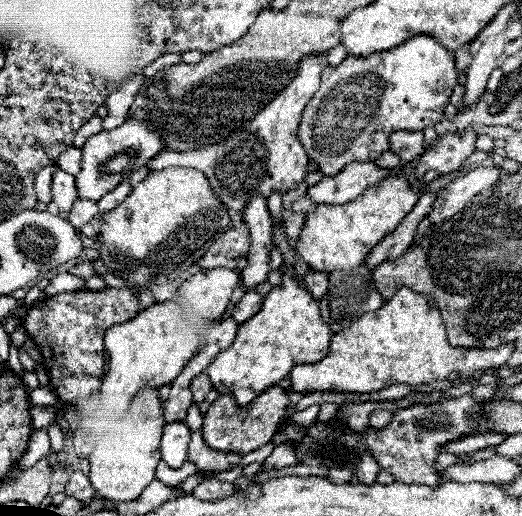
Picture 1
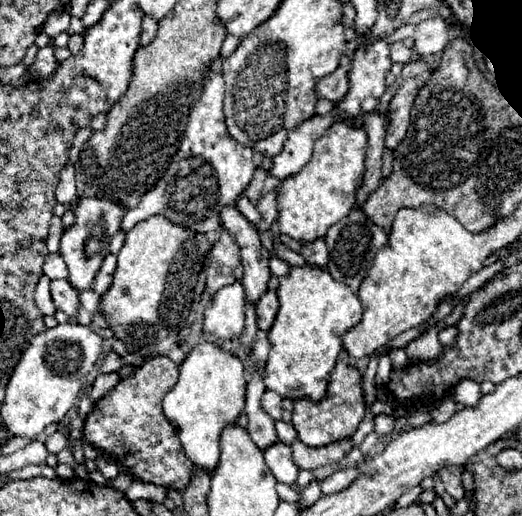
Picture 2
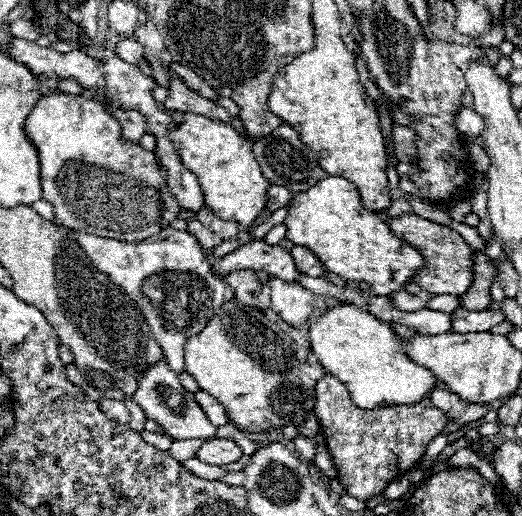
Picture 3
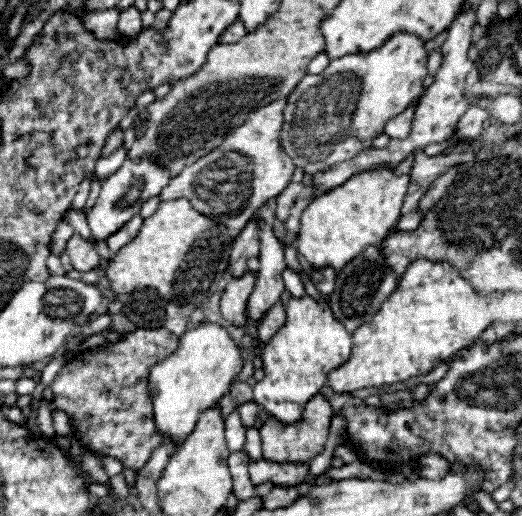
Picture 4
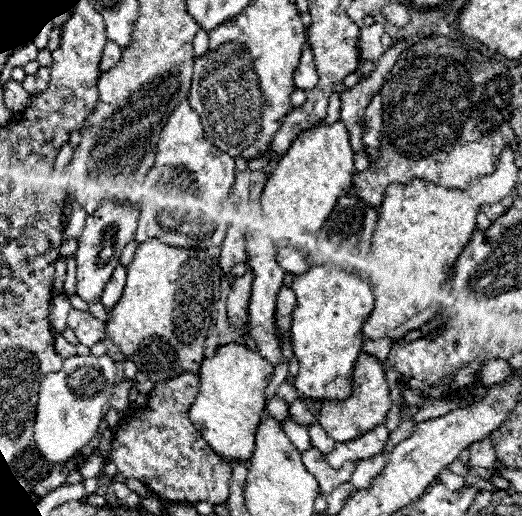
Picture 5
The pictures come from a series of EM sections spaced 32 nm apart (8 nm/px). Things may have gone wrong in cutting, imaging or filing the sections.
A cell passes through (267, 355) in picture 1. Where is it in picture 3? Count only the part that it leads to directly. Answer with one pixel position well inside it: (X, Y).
(352, 241)

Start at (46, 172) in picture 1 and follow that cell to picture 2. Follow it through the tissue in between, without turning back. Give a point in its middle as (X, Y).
(42, 298)

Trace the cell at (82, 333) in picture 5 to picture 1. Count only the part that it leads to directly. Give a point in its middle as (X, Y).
(64, 185)

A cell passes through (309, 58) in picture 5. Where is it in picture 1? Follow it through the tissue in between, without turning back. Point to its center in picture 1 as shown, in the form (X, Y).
(409, 145)

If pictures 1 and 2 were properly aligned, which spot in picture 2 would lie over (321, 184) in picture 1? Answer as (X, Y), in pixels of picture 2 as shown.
(275, 161)

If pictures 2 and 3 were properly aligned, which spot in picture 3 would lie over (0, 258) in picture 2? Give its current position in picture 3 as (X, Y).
(154, 498)

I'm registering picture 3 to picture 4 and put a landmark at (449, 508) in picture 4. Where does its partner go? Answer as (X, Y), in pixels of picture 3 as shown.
(512, 110)

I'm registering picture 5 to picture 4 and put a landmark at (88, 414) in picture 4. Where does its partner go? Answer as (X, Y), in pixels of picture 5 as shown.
(157, 471)

